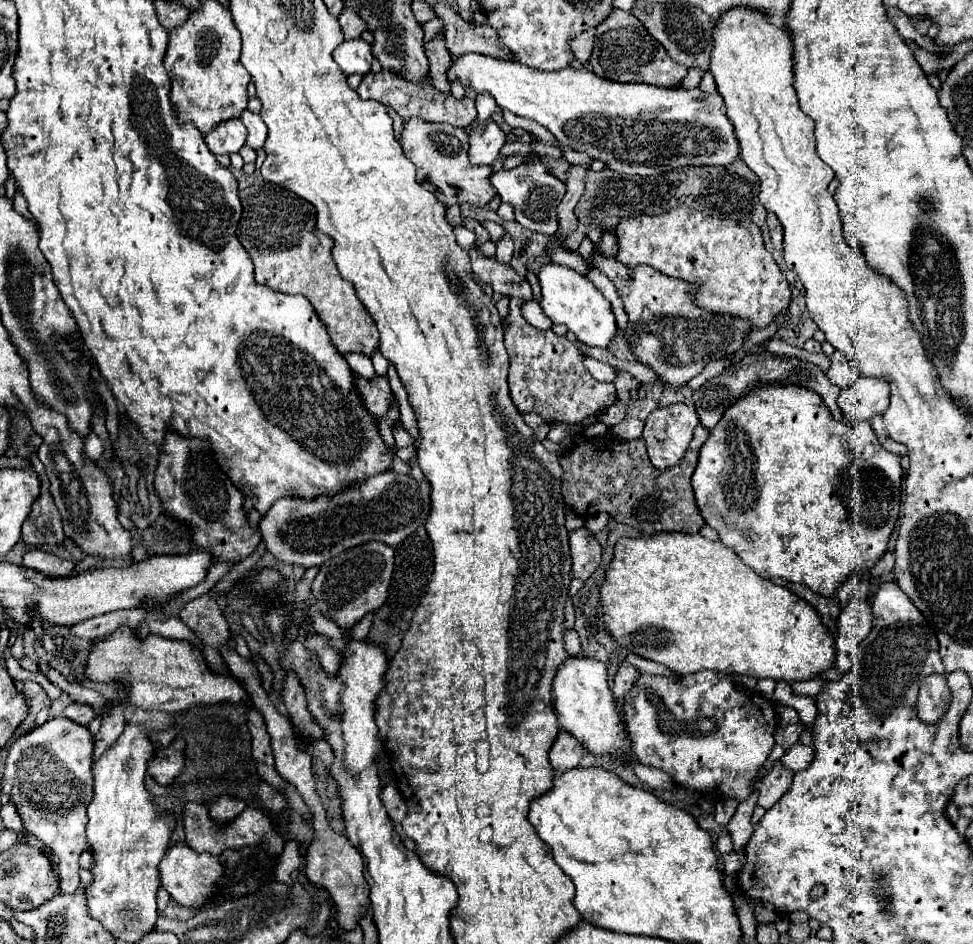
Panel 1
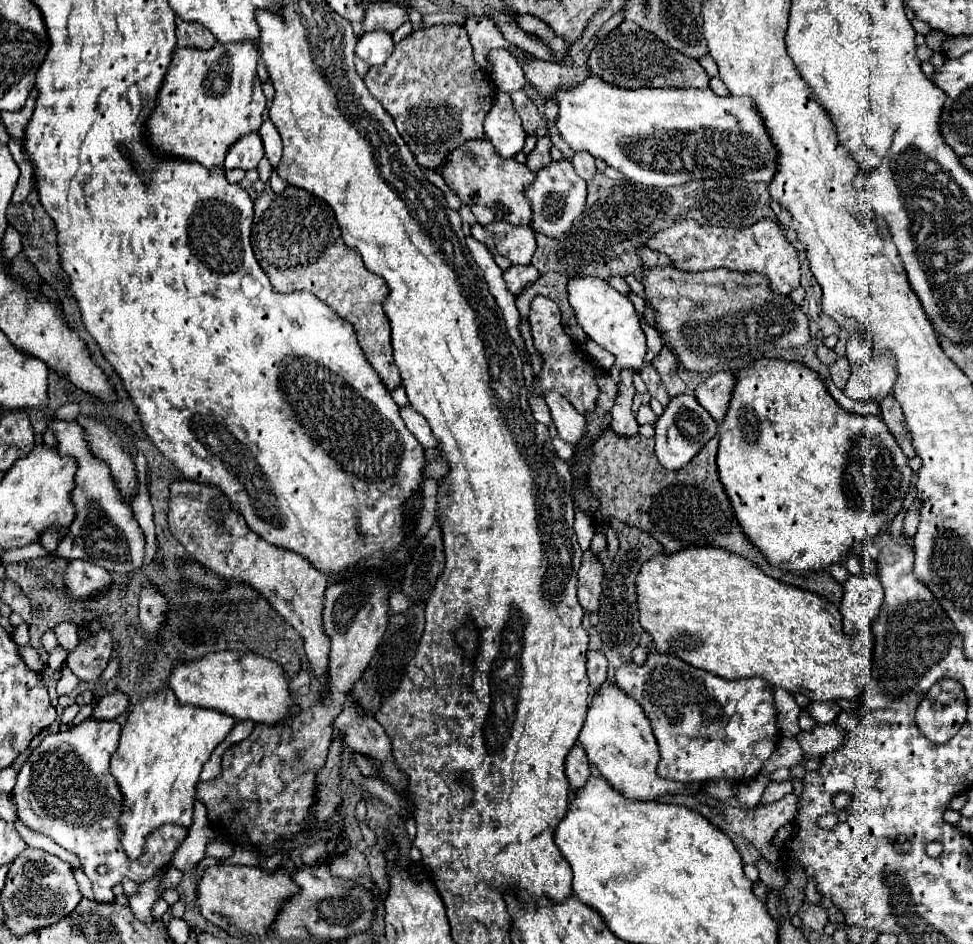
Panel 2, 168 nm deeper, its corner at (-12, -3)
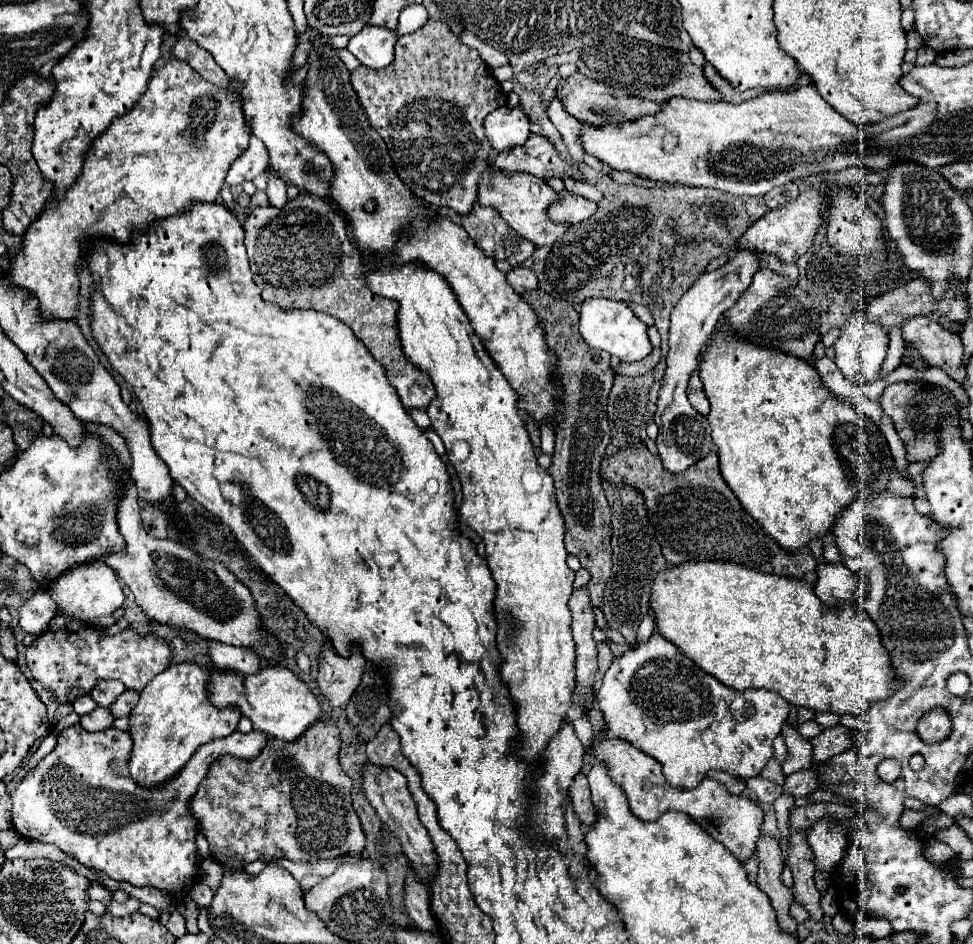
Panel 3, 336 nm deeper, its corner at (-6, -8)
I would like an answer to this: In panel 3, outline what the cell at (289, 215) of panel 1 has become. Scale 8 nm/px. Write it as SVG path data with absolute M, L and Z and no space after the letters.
M299 192L299 196L293 200L287 200L287 204L283 208L275 208L271 204L253 208L253 212L243 222L243 230L245 230L245 246L247 246L253 280L259 284L261 296L265 302L273 302L283 308L297 308L297 306L313 308L313 310L331 314L337 320L345 322L353 330L353 334L369 348L373 358L385 368L389 382L393 384L403 406L405 408L421 408L421 410L427 408L427 404L433 400L435 392L433 392L429 376L425 372L421 372L419 368L415 368L413 364L409 364L405 360L405 354L401 352L397 324L395 324L397 302L389 300L389 298L381 298L367 288L365 278L361 274L361 270L365 270L361 254L349 244L345 220L335 212L335 208L329 202L325 202L319 196Z

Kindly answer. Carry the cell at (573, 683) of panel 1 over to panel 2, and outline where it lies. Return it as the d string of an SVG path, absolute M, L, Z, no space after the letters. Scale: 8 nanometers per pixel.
M603 685L591 699L585 725L579 733L579 743L585 749L589 763L597 765L599 773L627 799L631 801L655 801L661 795L689 795L691 789L685 783L669 783L661 779L657 771L659 751L651 725L631 697L619 691L615 685Z

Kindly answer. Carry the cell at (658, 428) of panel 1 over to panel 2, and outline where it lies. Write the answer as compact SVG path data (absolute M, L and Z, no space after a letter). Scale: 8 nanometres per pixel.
M677 395L655 423L655 455L665 469L677 471L685 467L715 433L717 421L699 405L699 401L693 395Z

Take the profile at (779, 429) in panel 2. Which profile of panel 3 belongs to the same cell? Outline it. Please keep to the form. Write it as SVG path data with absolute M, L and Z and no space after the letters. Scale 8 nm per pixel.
M721 324L715 332L713 338L709 340L709 348L705 350L705 358L699 362L699 376L701 382L705 386L705 394L709 398L711 404L711 412L709 412L709 426L711 426L711 436L713 442L719 448L719 470L723 480L727 482L727 486L731 488L731 492L739 498L743 510L759 522L759 526L765 530L765 534L769 534L783 550L787 552L797 552L803 546L807 546L811 542L811 538L823 538L823 536L831 536L833 528L835 528L835 520L839 518L839 514L853 504L857 498L869 496L869 494L879 494L889 490L889 480L891 480L891 472L895 468L893 464L893 456L891 450L887 446L885 436L881 434L881 430L871 422L871 418L859 414L855 408L851 408L849 404L841 404L823 384L821 378L817 374L817 370L813 366L809 366L803 358L793 358L787 356L783 352L777 350L767 350L767 348L759 348L753 346L749 342L743 342L739 338L735 338L731 334L731 328L727 324Z

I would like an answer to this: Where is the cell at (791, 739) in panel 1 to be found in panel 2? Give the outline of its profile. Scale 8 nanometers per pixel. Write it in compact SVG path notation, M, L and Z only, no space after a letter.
M833 723L833 725L817 725L811 731L803 731L797 737L799 745L803 747L805 755L809 757L823 757L829 751L835 751L843 745L843 729Z

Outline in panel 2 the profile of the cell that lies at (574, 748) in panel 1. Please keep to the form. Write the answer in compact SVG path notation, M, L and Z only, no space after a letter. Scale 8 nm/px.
M575 745L569 751L569 755L565 759L565 775L567 775L567 781L569 781L569 789L573 793L577 793L587 783L591 771L589 771L587 755L585 755L581 745Z

